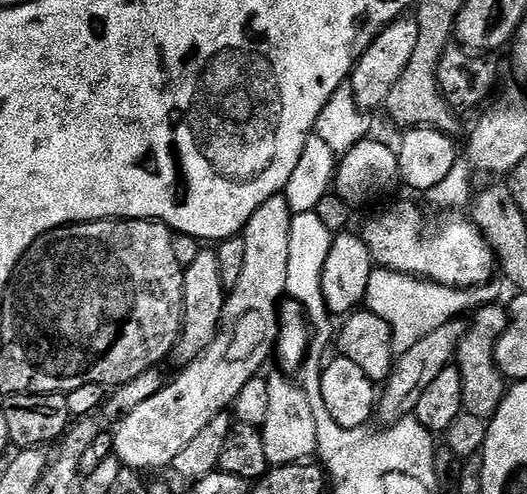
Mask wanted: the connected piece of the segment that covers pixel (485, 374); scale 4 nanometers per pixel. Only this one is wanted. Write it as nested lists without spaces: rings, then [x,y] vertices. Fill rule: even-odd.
[[[501,305],[480,306],[473,312],[474,320],[463,330],[462,339],[458,342],[456,366],[464,381],[465,414],[491,420],[502,404],[502,397],[508,390],[507,380],[502,378],[500,369],[494,363],[494,344],[504,333],[510,320],[507,308]]]

